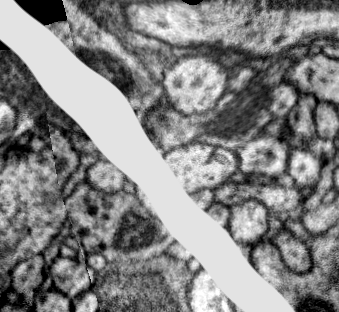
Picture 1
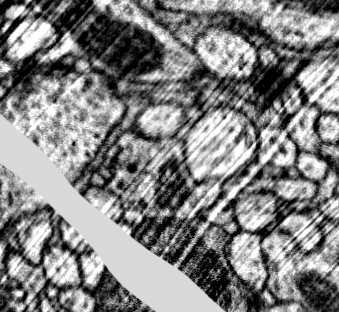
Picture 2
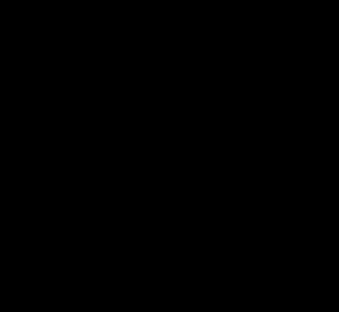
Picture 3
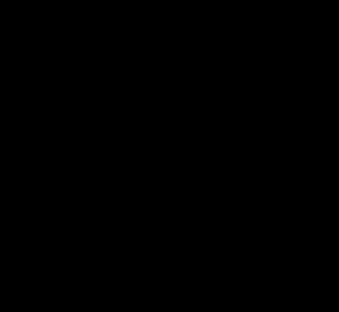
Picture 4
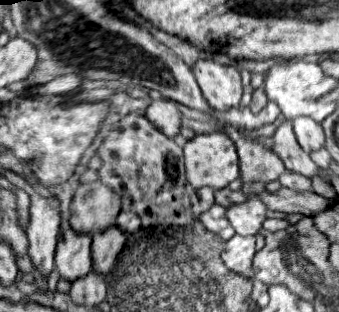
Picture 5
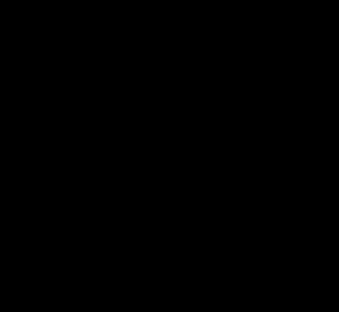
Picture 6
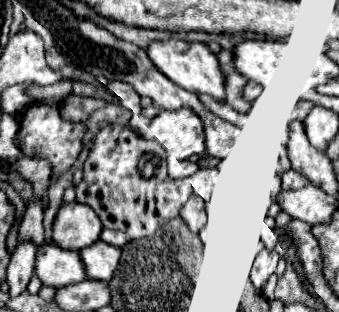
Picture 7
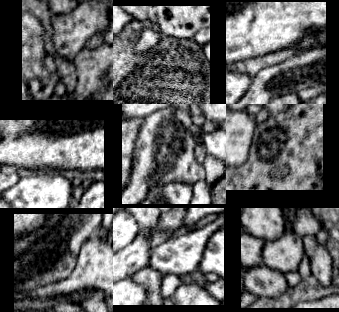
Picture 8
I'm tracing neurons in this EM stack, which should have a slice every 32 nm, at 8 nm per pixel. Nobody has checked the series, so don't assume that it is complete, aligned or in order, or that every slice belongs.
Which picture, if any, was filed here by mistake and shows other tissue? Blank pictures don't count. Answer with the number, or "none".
none

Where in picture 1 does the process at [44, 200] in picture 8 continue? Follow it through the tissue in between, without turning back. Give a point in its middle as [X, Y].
[334, 80]

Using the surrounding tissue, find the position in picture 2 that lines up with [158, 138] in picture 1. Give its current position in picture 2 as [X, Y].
[192, 100]

